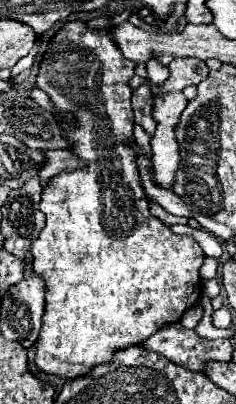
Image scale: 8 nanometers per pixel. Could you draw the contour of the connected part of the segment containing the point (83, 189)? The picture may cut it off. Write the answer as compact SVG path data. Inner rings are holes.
M84 20L64 22L50 38L36 76L36 86L48 94L58 112L56 120L64 130L68 150L86 164L72 172L56 174L42 188L40 210L46 216L46 224L36 242L32 242L32 268L46 282L46 314L36 342L36 366L66 380L86 374L96 364L108 362L118 348L142 344L160 326L178 322L184 310L198 304L202 296L200 266L206 258L204 250L194 238L174 234L150 214L132 146L134 114L130 98L134 90L128 80L136 76L136 64L116 48L112 28L114 24L90 28ZM68 114L72 120L62 118Z

